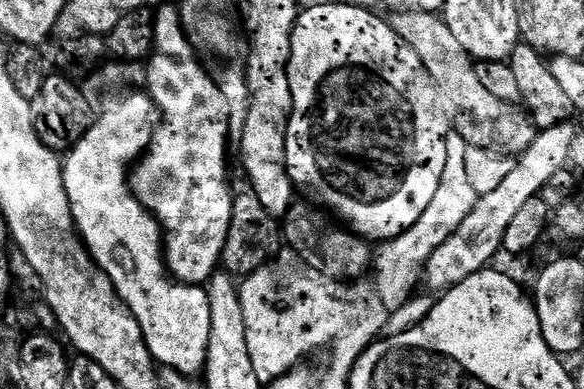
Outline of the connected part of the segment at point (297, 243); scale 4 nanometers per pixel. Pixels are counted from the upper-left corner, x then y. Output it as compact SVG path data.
M296 201L287 211L281 222L281 234L295 254L304 262L308 271L321 274L332 280L358 280L368 273L373 266L373 250L364 239L350 229L338 230L330 226L314 205Z

